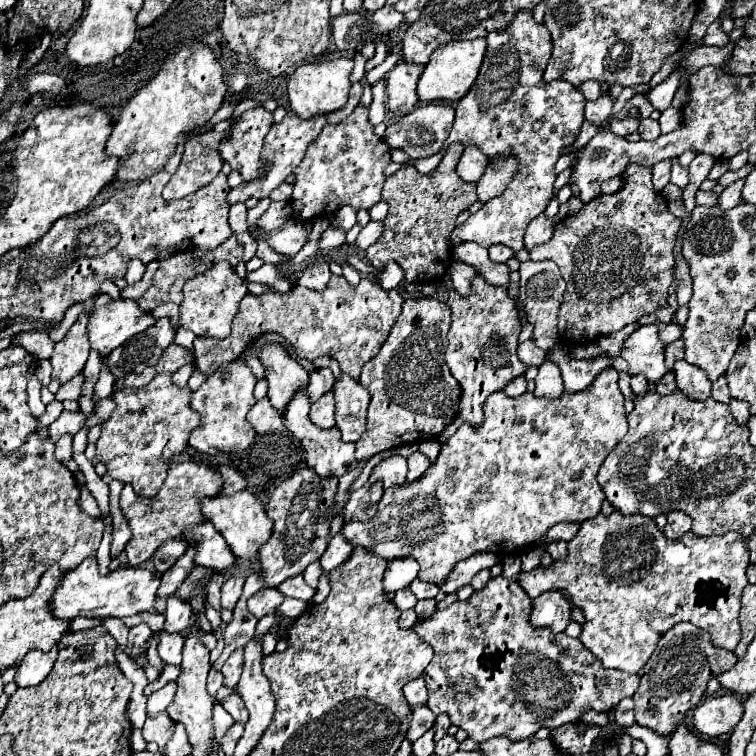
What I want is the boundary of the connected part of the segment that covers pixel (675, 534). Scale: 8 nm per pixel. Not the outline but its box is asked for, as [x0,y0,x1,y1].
[664,511,692,541]

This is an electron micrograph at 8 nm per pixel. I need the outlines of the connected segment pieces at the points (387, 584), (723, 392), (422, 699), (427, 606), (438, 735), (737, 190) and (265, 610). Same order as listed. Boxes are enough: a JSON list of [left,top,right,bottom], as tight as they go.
[[384,557,418,595],[712,377,730,403],[404,677,428,707],[414,599,436,617],[434,715,450,741],[718,179,744,209],[248,589,284,619]]

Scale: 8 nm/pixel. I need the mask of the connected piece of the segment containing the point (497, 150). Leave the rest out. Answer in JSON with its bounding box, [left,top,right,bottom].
[442,13,586,251]

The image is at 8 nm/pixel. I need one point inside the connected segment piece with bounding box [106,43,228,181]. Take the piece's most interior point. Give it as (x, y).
(189, 89)

